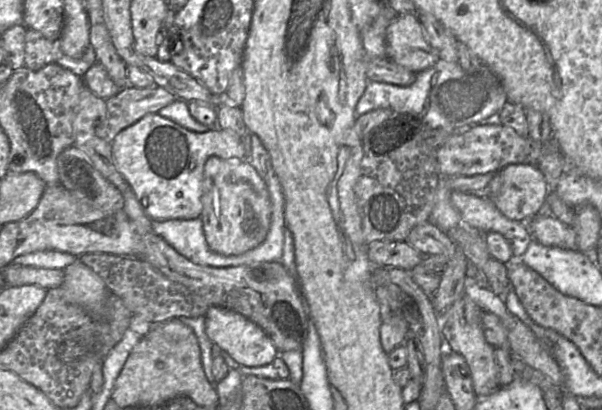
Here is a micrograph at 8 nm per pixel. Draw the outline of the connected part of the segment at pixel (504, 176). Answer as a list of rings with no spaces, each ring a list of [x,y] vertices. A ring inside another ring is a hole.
[[[510,164],[498,171],[489,198],[506,217],[522,221],[539,212],[548,193],[549,185],[537,166]]]

